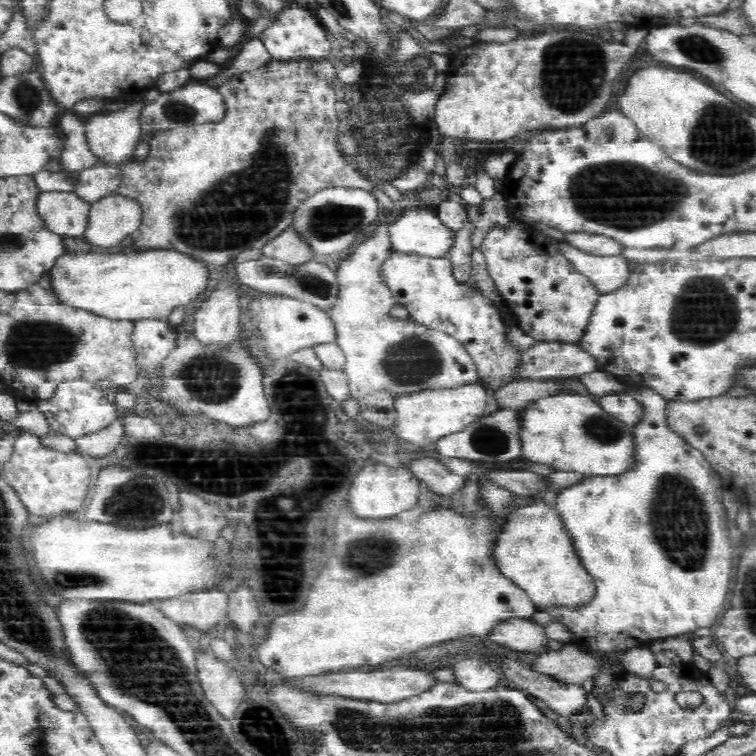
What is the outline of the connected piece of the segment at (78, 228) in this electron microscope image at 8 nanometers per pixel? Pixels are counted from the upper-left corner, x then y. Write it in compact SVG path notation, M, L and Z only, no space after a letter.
M38 192L36 197L36 211L46 230L62 240L86 236L90 208L92 202L75 192Z

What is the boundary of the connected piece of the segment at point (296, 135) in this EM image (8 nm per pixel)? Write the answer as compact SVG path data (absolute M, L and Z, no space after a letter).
M333 58L324 59L298 59L297 61L273 62L266 66L242 74L240 78L230 80L222 88L218 88L226 103L226 116L222 122L212 125L195 125L189 129L159 130L149 141L149 153L145 159L126 163L122 167L122 184L115 191L120 195L137 200L142 205L143 217L140 226L131 234L132 246L128 251L146 253L156 250L178 250L183 254L196 258L202 262L214 262L214 264L224 265L228 260L235 259L244 250L261 249L276 238L283 230L286 230L294 221L294 212L310 200L314 194L320 190L328 188L352 188L358 187L367 189L367 182L361 180L360 176L350 168L351 165L340 155L337 150L337 138L344 131L344 122L336 115L336 94L330 87L333 76L337 70L334 69Z

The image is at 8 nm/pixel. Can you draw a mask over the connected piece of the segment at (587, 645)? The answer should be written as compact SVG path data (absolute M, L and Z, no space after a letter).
M650 390L628 394L646 406L646 416L633 425L638 442L638 468L620 477L588 477L584 484L564 488L555 500L568 533L574 537L582 564L593 576L594 596L590 602L575 607L550 603L537 606L538 611L548 614L552 622L571 636L568 644L594 654L597 665L591 676L594 686L589 692L602 707L614 702L614 692L628 675L620 661L622 654L649 647L652 640L689 634L716 622L726 602L732 572L733 550L728 540L729 524L721 495L724 488L718 472L702 451L669 427L665 416L668 401Z

